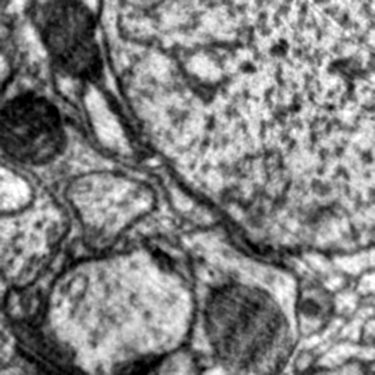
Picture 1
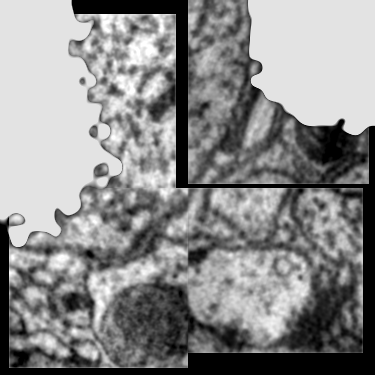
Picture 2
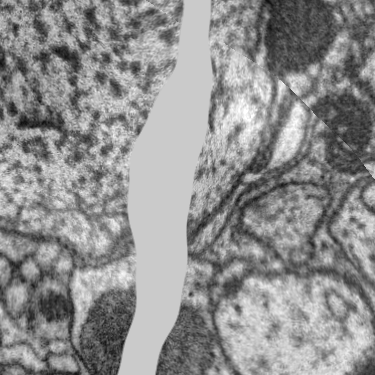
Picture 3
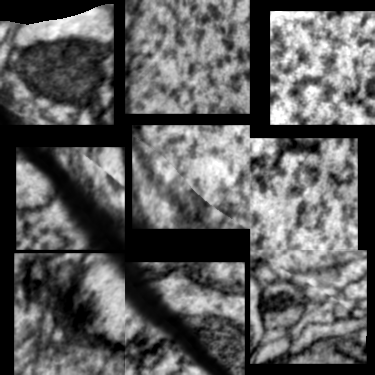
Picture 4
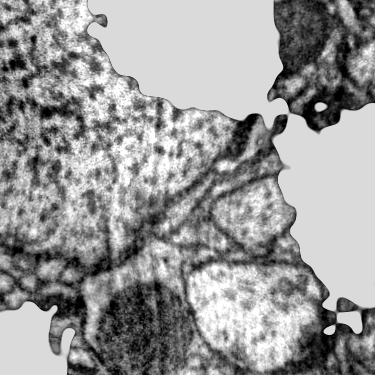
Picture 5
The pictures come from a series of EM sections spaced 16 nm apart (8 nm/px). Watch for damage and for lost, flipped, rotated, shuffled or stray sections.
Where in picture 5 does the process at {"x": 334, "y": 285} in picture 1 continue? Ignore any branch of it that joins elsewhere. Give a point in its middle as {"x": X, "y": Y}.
{"x": 30, "y": 282}

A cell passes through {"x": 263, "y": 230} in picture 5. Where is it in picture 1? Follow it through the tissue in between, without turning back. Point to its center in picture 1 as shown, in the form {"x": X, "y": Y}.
{"x": 110, "y": 204}

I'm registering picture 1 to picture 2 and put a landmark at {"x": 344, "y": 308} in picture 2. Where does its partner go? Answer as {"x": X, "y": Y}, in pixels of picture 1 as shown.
{"x": 11, "y": 338}

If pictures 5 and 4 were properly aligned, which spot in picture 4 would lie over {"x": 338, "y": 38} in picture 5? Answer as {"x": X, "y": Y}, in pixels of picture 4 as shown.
{"x": 11, "y": 80}

